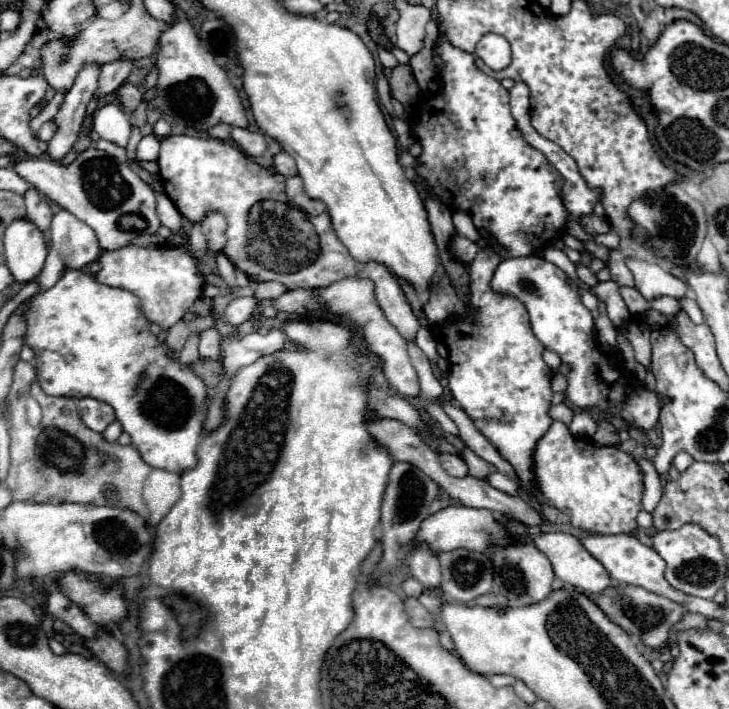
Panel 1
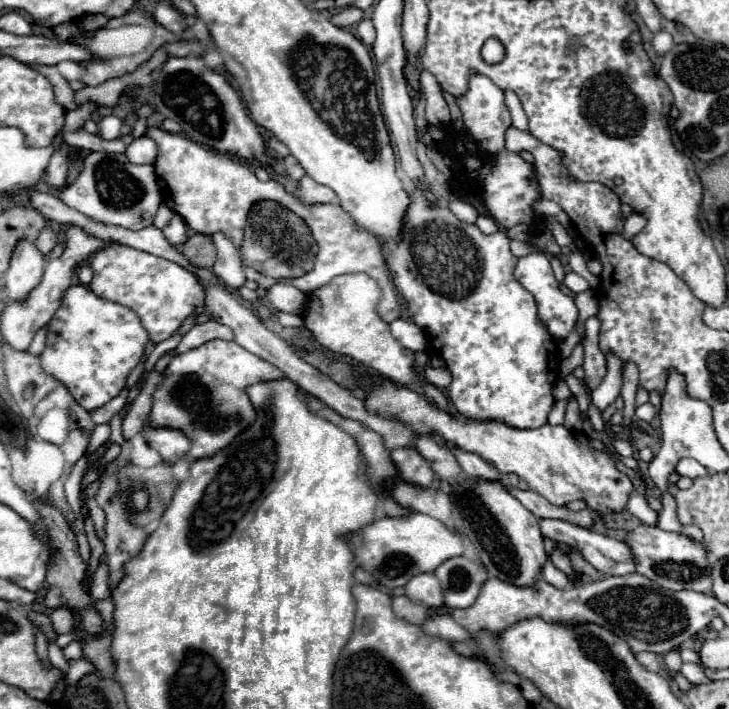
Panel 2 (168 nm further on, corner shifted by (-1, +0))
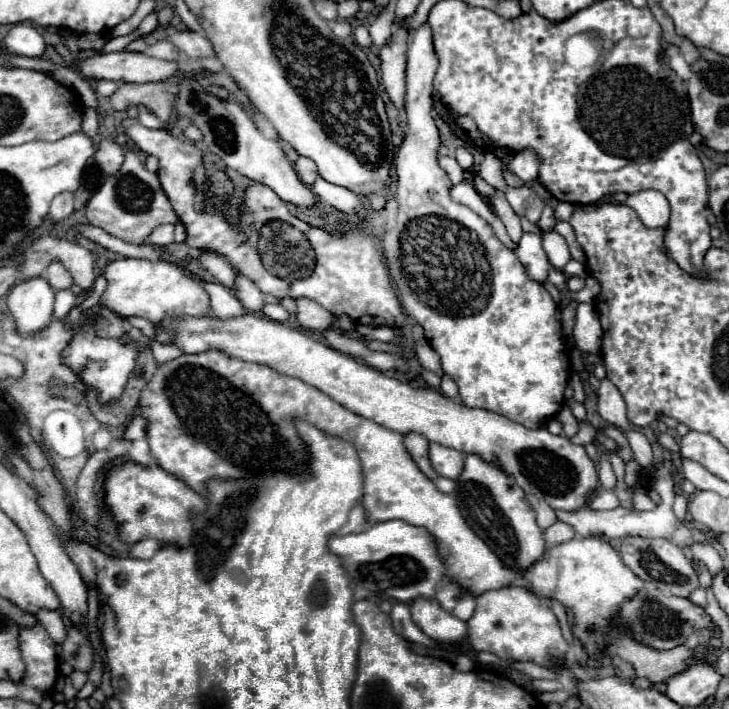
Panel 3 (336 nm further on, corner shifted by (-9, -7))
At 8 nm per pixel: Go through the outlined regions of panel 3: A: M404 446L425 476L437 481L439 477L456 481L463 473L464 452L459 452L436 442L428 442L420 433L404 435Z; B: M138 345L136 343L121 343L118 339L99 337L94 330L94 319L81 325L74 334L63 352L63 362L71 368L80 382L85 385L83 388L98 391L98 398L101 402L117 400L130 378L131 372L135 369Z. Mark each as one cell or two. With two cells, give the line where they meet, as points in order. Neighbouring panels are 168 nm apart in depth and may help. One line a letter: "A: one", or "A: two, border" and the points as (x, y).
A: two, border (430, 443), (427, 451), (429, 454), (428, 458), (438, 477)
B: one

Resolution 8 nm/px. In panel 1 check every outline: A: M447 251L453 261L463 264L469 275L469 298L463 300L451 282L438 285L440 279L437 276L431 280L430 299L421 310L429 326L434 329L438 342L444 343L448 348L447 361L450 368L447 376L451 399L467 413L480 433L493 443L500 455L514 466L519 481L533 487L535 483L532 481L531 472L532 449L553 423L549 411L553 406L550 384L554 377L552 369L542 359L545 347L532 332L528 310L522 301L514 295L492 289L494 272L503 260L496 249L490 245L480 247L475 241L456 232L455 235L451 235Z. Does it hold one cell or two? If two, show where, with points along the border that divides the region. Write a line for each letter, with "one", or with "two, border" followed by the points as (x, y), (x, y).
A: one

